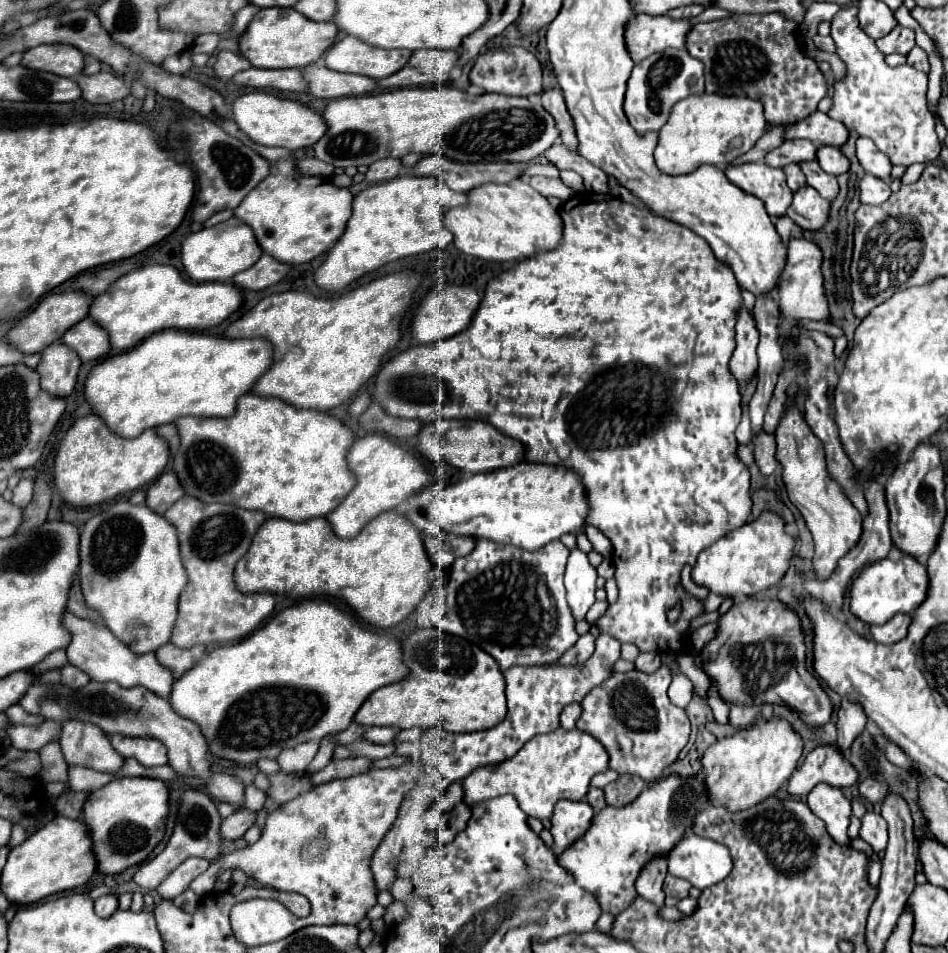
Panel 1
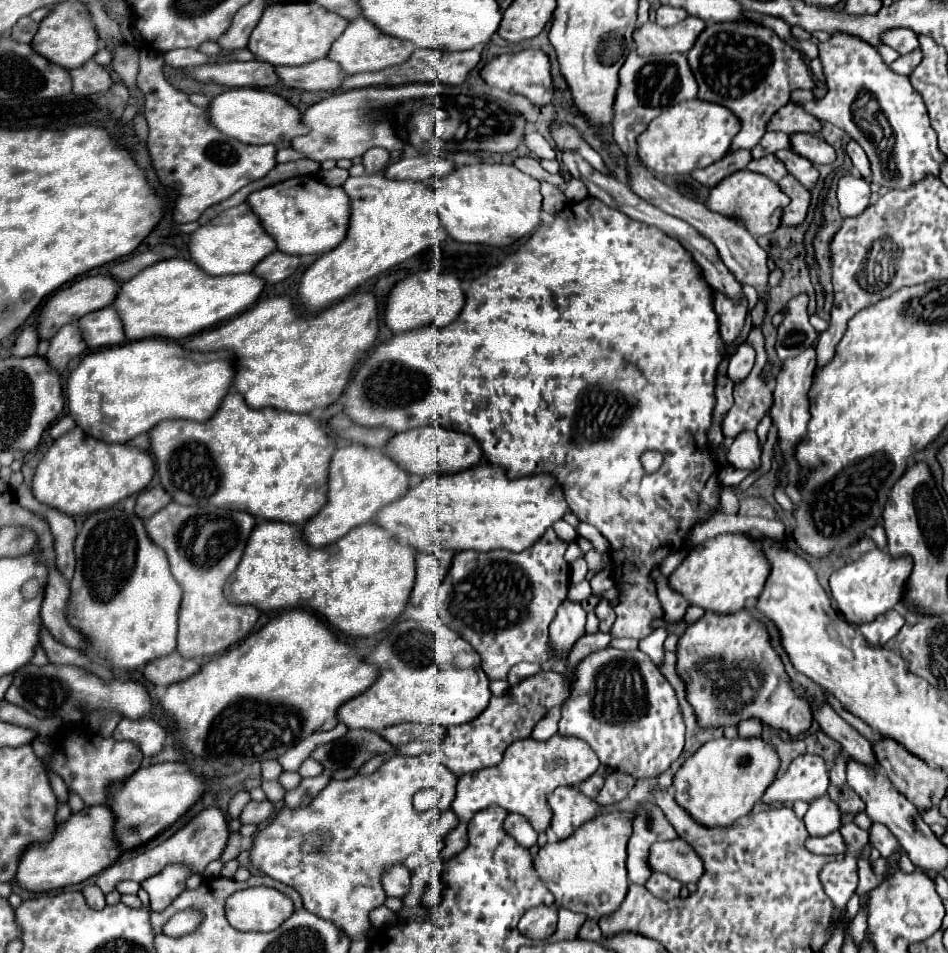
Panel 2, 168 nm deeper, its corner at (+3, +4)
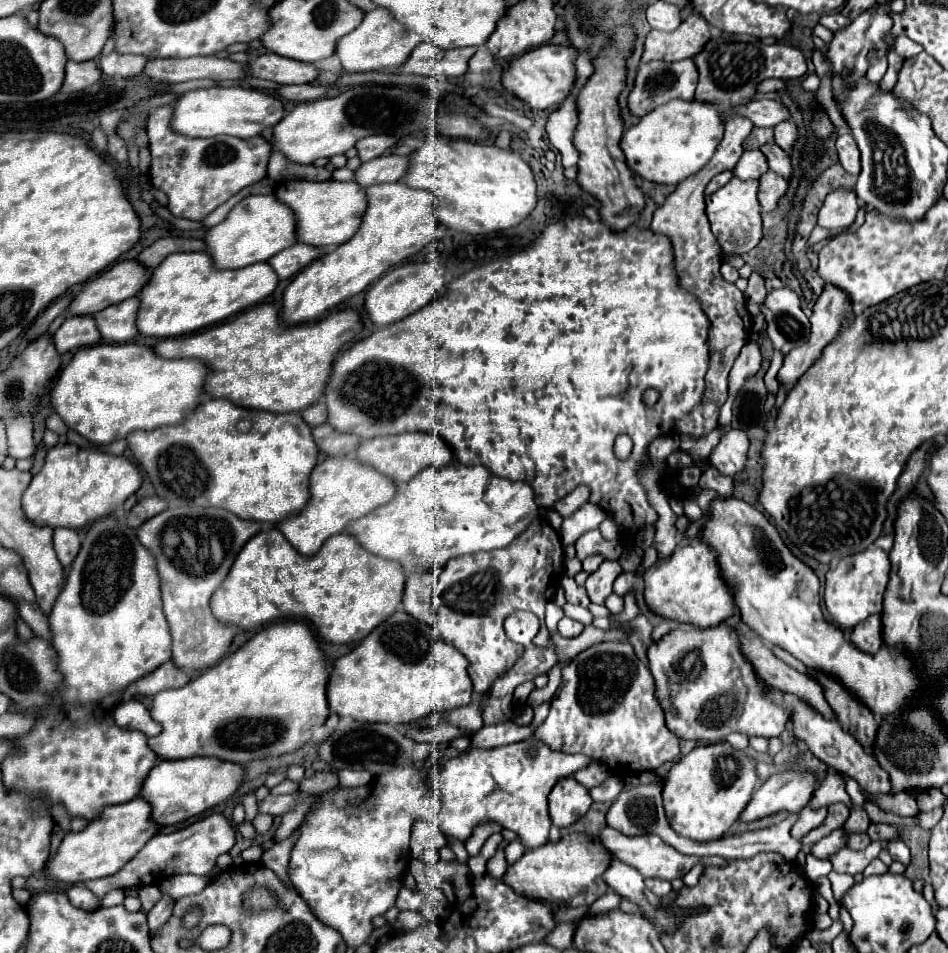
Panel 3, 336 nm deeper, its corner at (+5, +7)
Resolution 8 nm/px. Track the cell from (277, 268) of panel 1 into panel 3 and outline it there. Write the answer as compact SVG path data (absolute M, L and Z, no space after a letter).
M294 244L294 246L278 252L276 256L272 256L268 260L268 264L274 268L274 272L278 274L280 280L286 280L286 278L294 276L296 272L300 272L304 266L308 266L316 256L318 256L318 248L306 246L306 244Z

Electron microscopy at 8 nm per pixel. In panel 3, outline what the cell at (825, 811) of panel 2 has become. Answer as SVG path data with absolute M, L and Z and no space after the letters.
M806 806L804 810L798 812L798 820L796 820L796 824L792 826L792 836L800 838L800 836L808 834L808 832L814 830L816 826L820 826L820 824L824 822L824 818L826 818L826 808L814 810L814 808Z

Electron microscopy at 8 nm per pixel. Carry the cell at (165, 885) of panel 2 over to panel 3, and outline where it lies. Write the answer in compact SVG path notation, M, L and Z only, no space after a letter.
M162 894L162 898L148 912L148 926L150 926L150 930L156 930L158 926L162 926L170 918L172 904L174 904L174 900L168 894Z

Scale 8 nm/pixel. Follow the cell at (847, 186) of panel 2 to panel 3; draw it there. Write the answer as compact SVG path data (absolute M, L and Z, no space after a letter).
M854 188L832 190L826 196L824 206L820 208L818 224L822 228L828 228L828 230L846 228L846 226L850 226L856 220L858 210L860 210L860 204L858 204Z

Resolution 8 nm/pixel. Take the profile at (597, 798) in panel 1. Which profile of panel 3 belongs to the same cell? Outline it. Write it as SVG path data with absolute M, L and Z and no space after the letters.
M592 762L588 768L582 768L574 774L574 778L586 786L586 788L592 788L592 786L598 786L600 782L604 782L604 778L610 774L608 766L600 766L598 762Z

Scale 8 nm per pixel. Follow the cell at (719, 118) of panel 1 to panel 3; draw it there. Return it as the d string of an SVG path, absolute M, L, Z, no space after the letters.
M672 100L652 112L648 112L636 126L624 132L620 148L624 150L630 170L642 178L658 184L678 184L684 178L696 174L716 152L724 138L724 122L710 104L696 100Z

